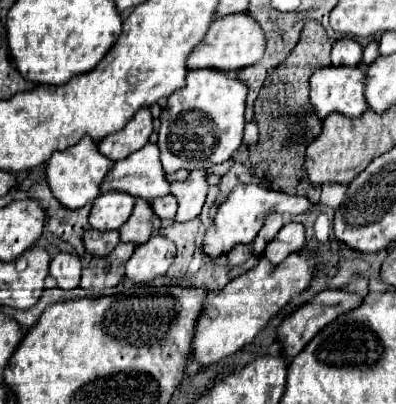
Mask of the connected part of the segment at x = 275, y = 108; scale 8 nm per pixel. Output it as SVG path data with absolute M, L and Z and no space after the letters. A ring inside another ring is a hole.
M307 21L301 39L295 49L283 59L275 71L267 77L259 97L255 101L255 121L259 127L259 141L249 145L249 161L255 169L263 187L273 191L285 191L289 195L305 195L309 201L319 203L321 187L313 187L307 181L307 173L303 173L303 157L307 145L321 131L321 121L311 113L309 107L309 77L319 67L329 67L329 37L319 21Z

